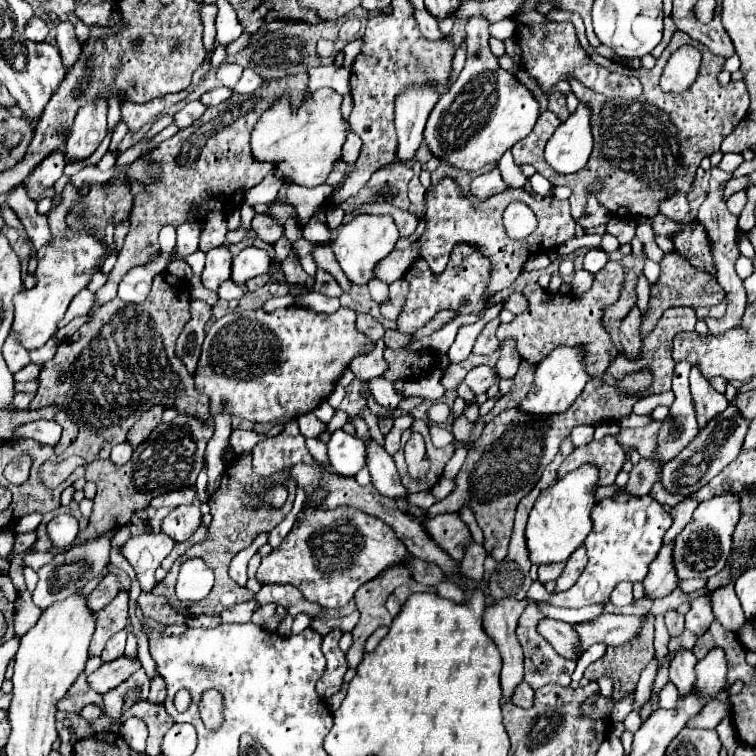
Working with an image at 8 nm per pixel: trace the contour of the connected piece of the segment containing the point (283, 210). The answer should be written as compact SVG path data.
M276 201L276 203L270 203L268 213L270 213L272 221L276 221L278 225L282 225L282 227L284 227L290 219L294 219L296 227L300 229L300 233L304 231L304 225L302 225L302 221L300 221L300 217L298 217L298 213L296 213L296 207L294 207L294 205L290 205L290 203L286 203L286 201Z

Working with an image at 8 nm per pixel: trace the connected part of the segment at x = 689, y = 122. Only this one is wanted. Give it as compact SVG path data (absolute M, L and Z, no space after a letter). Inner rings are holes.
M676 31L668 43L668 47L658 57L652 69L638 69L636 77L642 81L642 95L638 99L606 99L602 93L588 89L576 79L568 79L572 91L580 101L586 101L592 109L592 133L594 133L594 151L590 155L588 165L574 173L562 175L550 171L550 165L542 159L542 151L546 141L556 131L560 119L546 111L540 115L538 123L530 131L528 137L518 141L512 147L516 165L532 165L540 175L544 175L552 185L566 185L572 189L572 213L578 219L584 215L586 199L590 197L588 187L596 181L602 183L602 189L596 191L596 199L618 217L634 217L646 215L654 217L658 213L658 201L674 191L688 193L696 169L704 157L710 157L720 149L724 137L728 137L736 125L748 113L748 91L742 81L732 81L726 87L718 85L718 73L722 71L724 59L714 55L710 49L702 47L702 65L698 81L682 95L662 93L660 91L660 75L668 63L668 57L682 45L702 47L702 43L690 39L686 33Z

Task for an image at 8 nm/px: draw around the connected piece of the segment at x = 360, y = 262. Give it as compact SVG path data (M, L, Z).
M356 215L350 223L346 223L338 237L328 241L326 246L330 247L342 267L342 271L346 273L346 277L352 281L352 283L368 283L374 275L372 275L372 269L374 269L374 263L378 263L382 257L386 257L392 249L394 249L394 243L398 241L400 233L398 233L398 227L394 223L394 219L390 215Z

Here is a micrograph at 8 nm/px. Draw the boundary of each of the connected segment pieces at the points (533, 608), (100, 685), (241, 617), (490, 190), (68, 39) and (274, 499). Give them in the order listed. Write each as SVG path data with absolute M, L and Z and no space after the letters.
M532 601L520 621L518 621L518 641L524 649L524 681L528 681L534 689L558 683L558 685L570 685L570 675L576 667L574 661L560 657L554 647L538 633L538 623L546 619L544 613L540 613L538 601Z
M122 655L110 663L102 663L94 673L88 675L88 685L96 691L96 693L106 693L112 687L120 685L122 681L126 681L134 671L138 671L142 665L138 659L132 659L128 655Z
M252 599L248 603L240 603L240 605L232 607L232 609L222 611L220 617L222 617L224 623L246 623L246 621L250 621L254 609L256 609L256 601Z
M494 167L478 177L474 177L474 181L470 183L470 195L478 197L478 199L488 199L488 197L494 197L496 193L502 193L506 191L508 185L506 181L502 179L500 175L500 169Z
M60 21L56 25L56 47L60 49L62 53L62 61L64 61L64 67L72 67L74 59L78 59L78 51L80 51L80 43L76 39L76 33L74 33L74 25L70 21Z
M272 485L270 489L268 489L268 493L264 495L264 501L268 501L268 503L272 503L274 507L282 507L284 505L284 501L286 501L286 487L284 485Z

